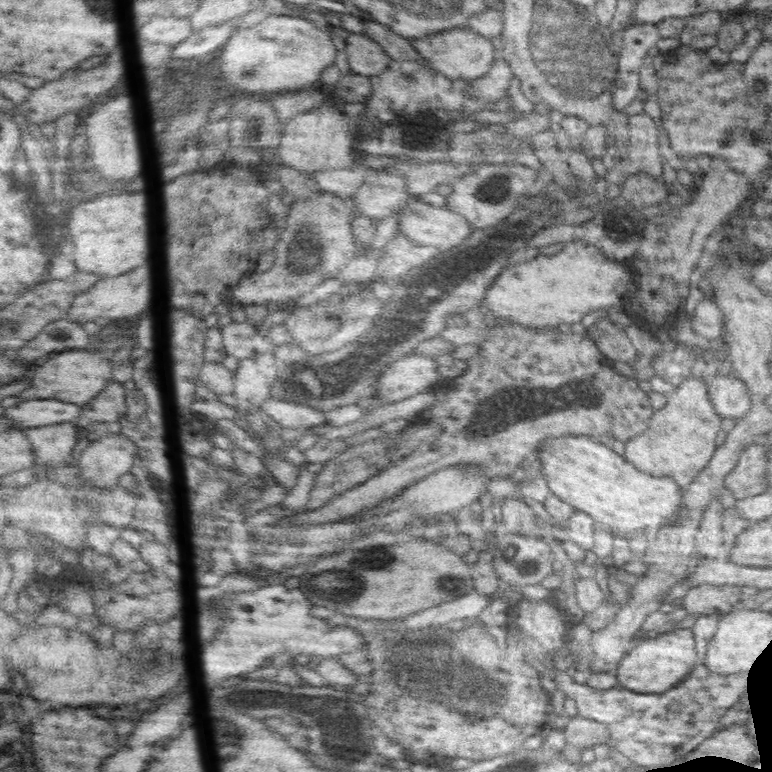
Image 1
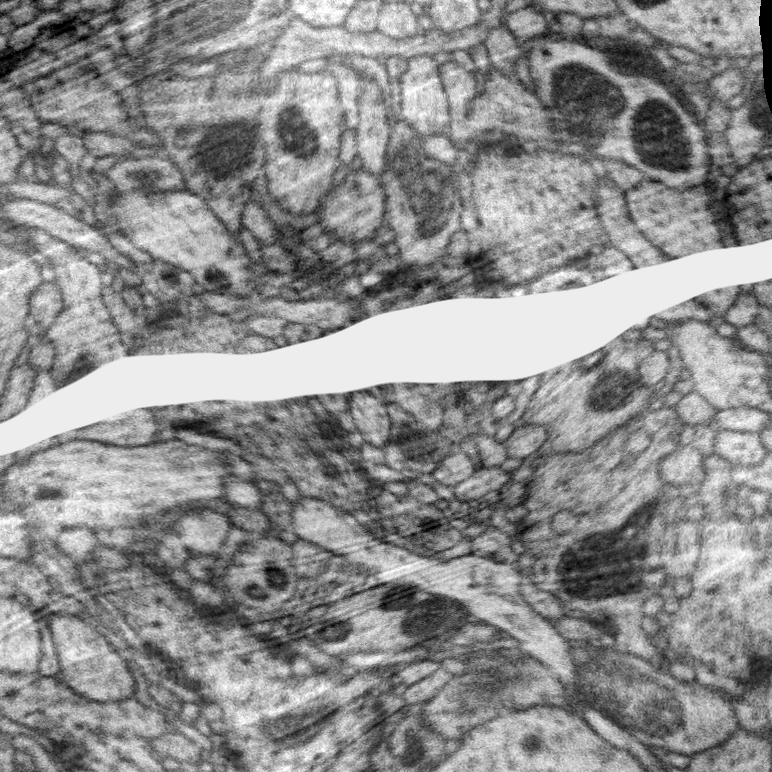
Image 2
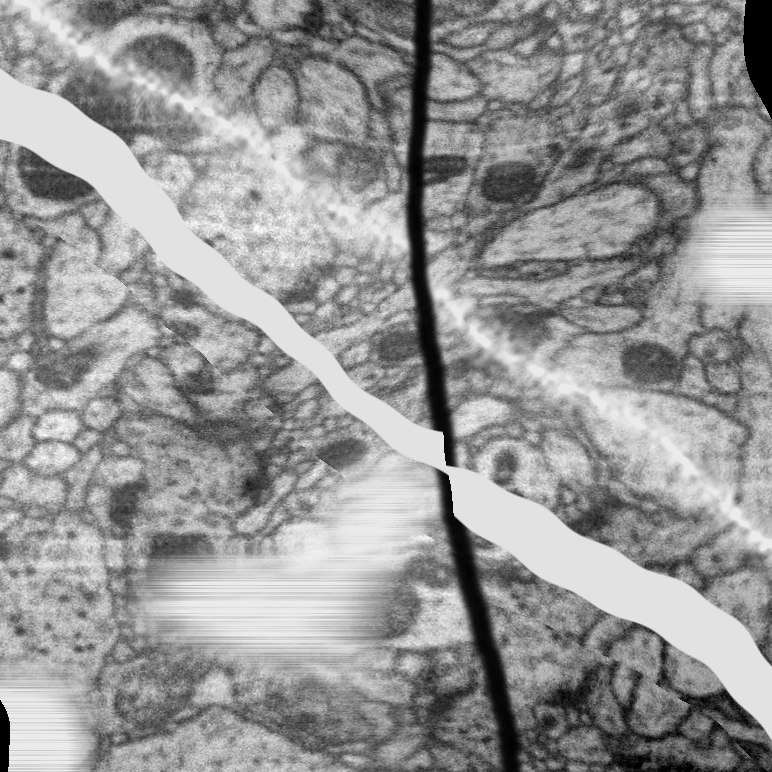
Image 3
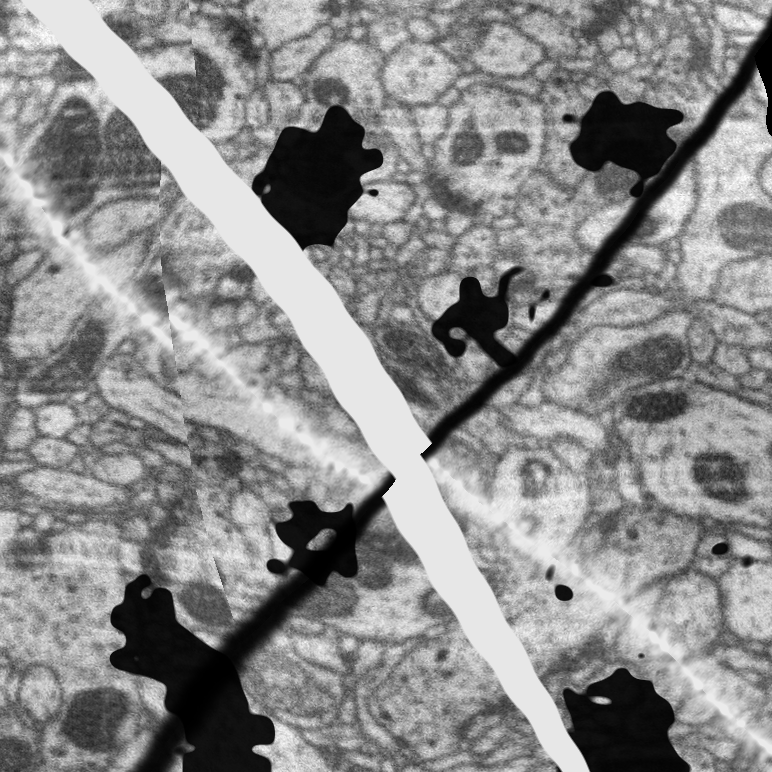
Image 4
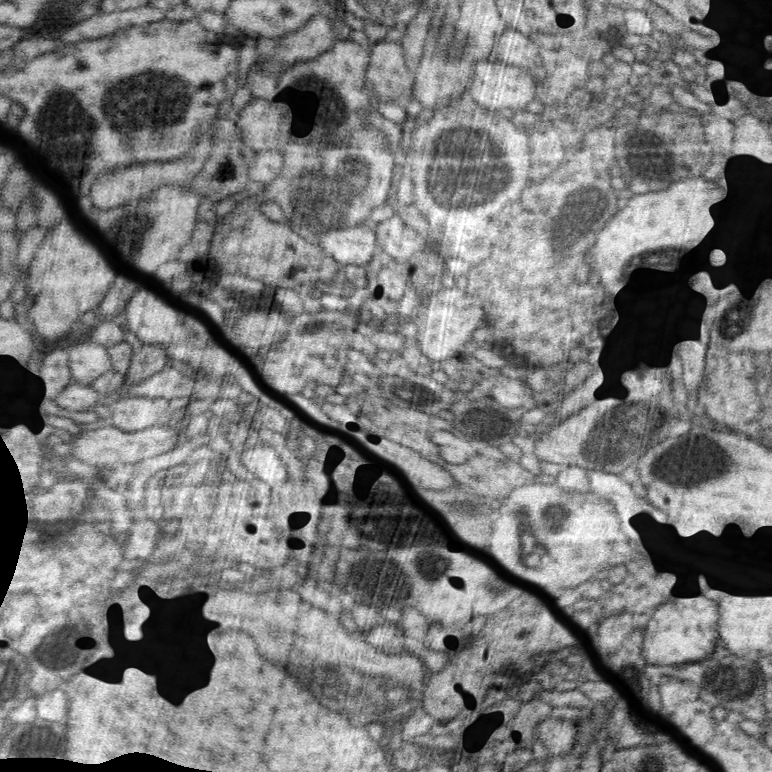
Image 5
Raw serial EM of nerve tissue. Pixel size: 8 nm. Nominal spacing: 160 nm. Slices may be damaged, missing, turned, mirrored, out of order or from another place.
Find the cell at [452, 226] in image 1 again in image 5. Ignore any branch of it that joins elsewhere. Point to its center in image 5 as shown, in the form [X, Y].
[354, 246]

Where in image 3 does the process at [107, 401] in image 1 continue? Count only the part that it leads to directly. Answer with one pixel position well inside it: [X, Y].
[101, 415]

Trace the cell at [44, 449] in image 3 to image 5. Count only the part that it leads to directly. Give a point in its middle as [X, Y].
[76, 397]

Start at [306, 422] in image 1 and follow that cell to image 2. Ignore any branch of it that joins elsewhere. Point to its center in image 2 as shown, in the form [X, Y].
[456, 468]

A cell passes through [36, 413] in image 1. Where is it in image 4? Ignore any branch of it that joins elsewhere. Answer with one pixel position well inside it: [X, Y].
[54, 420]

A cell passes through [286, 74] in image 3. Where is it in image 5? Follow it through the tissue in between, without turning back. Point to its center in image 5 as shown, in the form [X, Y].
[260, 121]

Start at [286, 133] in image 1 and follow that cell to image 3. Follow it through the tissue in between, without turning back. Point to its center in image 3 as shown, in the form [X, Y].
[333, 98]

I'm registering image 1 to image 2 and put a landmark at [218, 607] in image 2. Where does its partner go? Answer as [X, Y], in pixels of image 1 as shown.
[560, 582]

